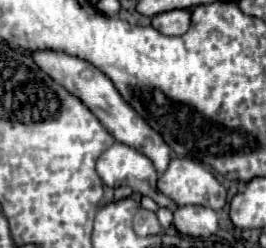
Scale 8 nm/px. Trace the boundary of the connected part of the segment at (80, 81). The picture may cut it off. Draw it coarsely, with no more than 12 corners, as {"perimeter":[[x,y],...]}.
{"perimeter":[[54,51],[34,61],[158,173],[164,139],[92,63]]}

